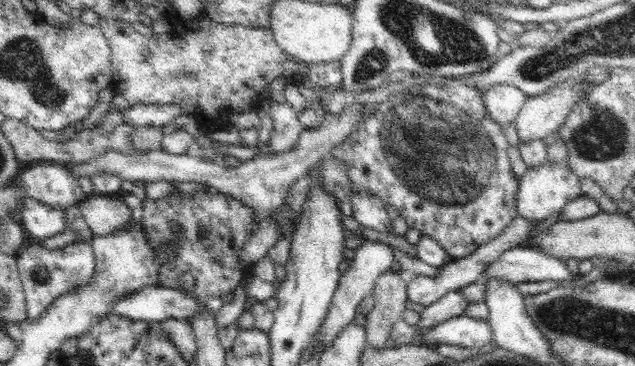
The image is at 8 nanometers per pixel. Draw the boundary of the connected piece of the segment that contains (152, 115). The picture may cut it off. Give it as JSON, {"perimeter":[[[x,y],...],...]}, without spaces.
{"perimeter":[[[174,103],[165,105],[135,104],[125,110],[121,120],[123,120],[123,124],[133,126],[133,128],[161,129],[166,124],[172,123],[175,117],[183,114],[180,107]]]}

